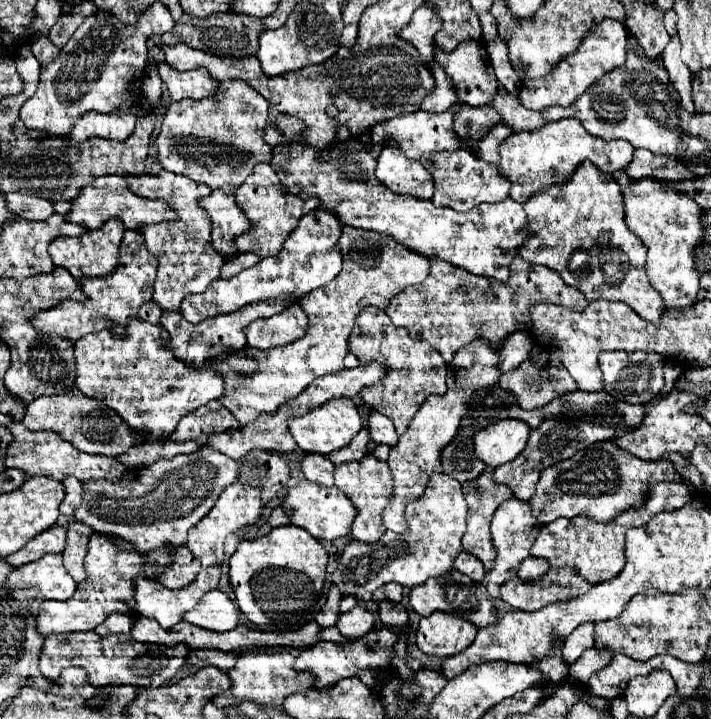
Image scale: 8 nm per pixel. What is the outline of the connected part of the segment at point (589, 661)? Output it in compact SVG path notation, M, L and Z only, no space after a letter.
M596 647L584 651L584 655L578 659L578 663L574 663L570 667L570 673L574 679L582 679L582 683L586 683L590 679L592 673L608 667L612 655L608 655L608 651L596 651Z

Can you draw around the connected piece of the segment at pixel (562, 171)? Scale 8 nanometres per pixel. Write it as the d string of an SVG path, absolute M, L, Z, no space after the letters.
M560 119L554 123L546 123L534 131L520 131L510 135L504 143L500 143L500 171L512 181L512 199L518 203L526 203L532 195L542 191L544 187L566 183L580 163L590 161L600 171L612 175L618 169L626 169L634 157L634 147L628 141L604 141L600 137L588 135L578 119Z

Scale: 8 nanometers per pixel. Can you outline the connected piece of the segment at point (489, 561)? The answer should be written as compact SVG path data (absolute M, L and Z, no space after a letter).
M486 467L484 475L480 475L478 479L462 483L462 489L464 489L466 503L468 503L468 529L466 529L464 537L462 537L462 547L464 547L466 553L476 555L484 563L484 569L490 571L494 567L494 559L496 559L496 549L492 545L492 535L490 535L490 521L492 521L494 511L502 505L502 501L512 497L512 491L508 489L508 485L494 483L490 467Z

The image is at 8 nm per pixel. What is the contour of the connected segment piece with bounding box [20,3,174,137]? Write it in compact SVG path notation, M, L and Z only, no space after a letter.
M154 3L136 25L118 23L114 15L102 11L86 19L62 47L58 59L42 69L34 97L22 105L20 119L26 129L42 131L48 137L66 137L74 129L76 119L84 113L116 111L126 99L140 91L146 67L148 37L154 33L166 33L172 27L172 15L162 3Z

